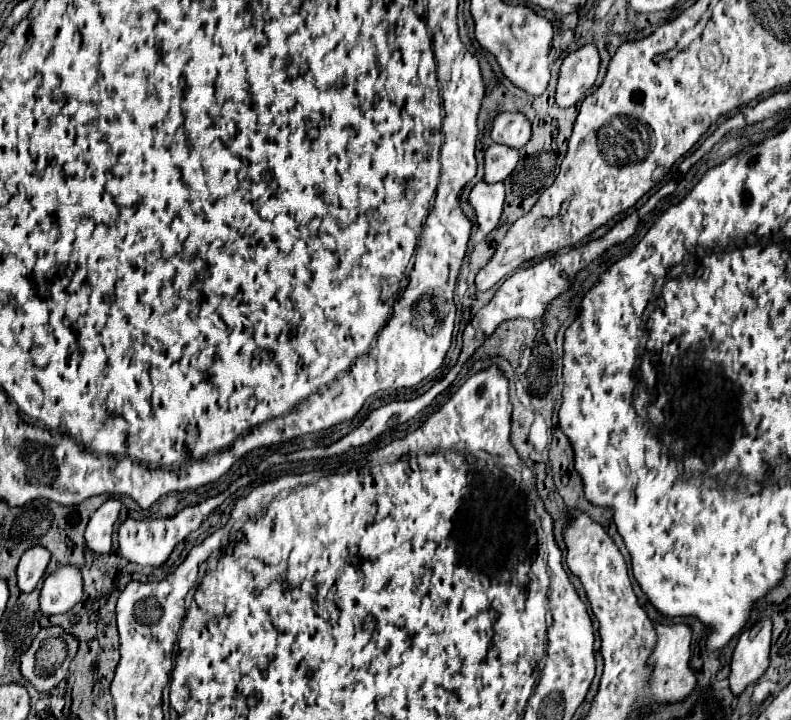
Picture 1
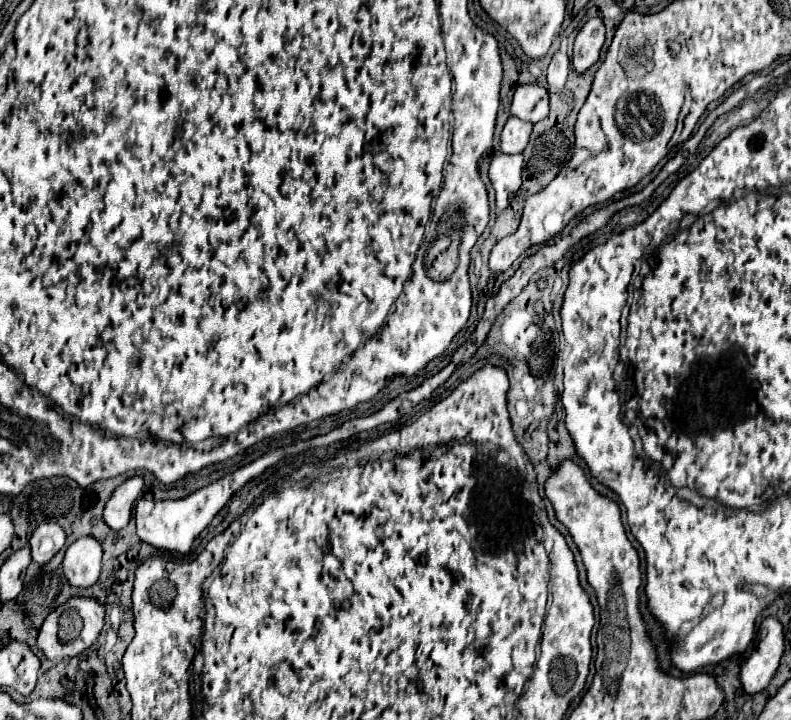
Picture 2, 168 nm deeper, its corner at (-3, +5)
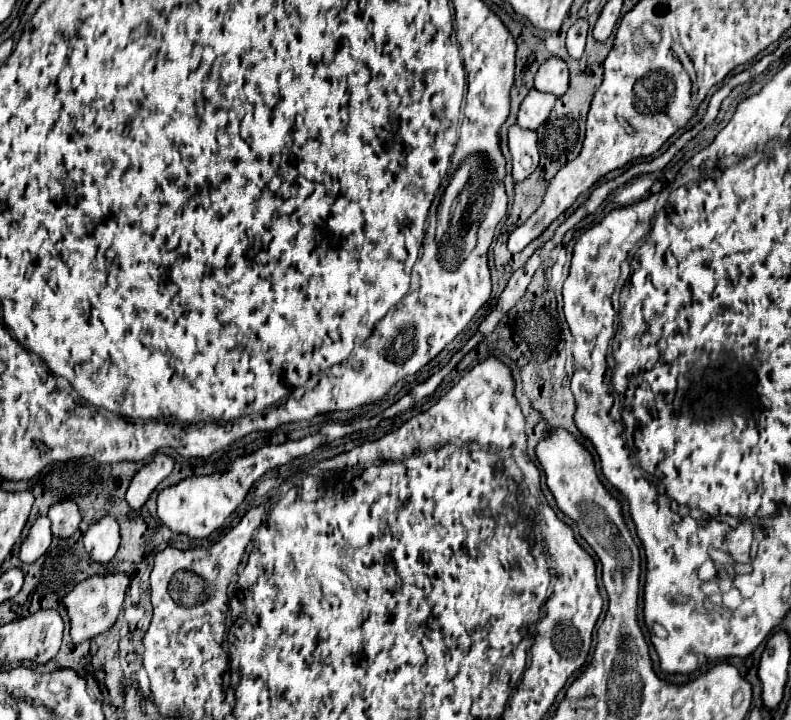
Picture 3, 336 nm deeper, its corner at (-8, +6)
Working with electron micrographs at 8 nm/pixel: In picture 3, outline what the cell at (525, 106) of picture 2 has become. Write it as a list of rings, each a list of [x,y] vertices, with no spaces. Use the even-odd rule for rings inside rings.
[[[551,57],[539,67],[533,89],[537,89],[539,93],[553,93],[559,99],[567,91],[567,85],[569,85],[567,63]]]

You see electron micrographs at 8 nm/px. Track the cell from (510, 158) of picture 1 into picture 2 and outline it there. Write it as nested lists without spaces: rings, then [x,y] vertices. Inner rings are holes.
[[[510,116],[504,130],[502,130],[502,152],[506,154],[518,154],[526,148],[530,132],[534,124],[528,124],[526,120],[520,120],[516,116]]]

